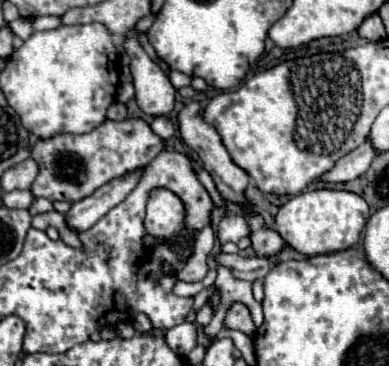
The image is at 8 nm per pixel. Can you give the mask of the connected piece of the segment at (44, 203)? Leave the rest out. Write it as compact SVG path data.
M36 198L28 210L30 210L32 216L42 214L42 212L50 212L52 210L52 202L48 198Z

